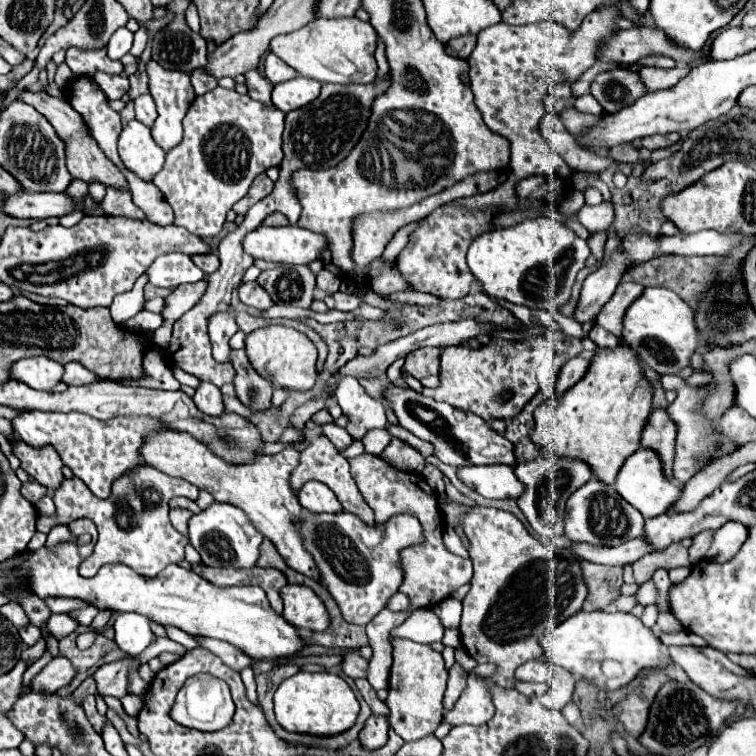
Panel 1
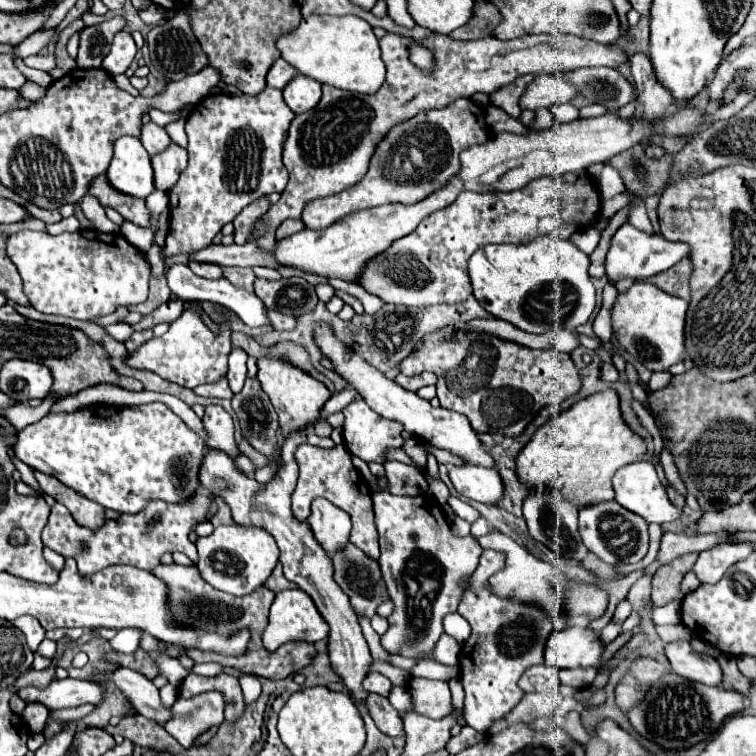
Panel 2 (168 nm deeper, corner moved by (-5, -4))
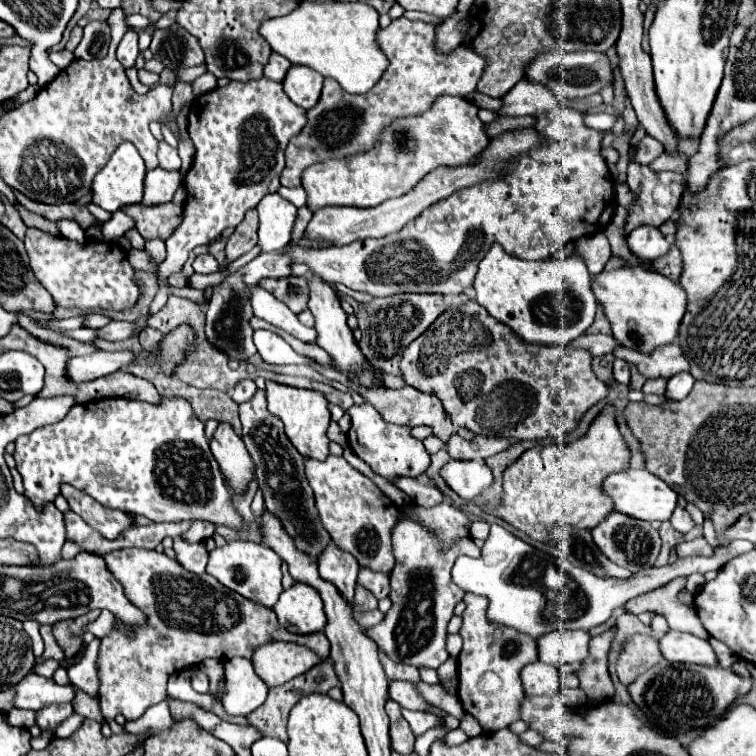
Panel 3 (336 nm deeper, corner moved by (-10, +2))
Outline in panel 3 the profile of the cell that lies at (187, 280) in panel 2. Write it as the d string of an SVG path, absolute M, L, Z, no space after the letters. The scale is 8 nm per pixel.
M260 287L252 289L252 307L256 317L288 331L290 335L304 343L316 343L316 329L302 325L298 317L282 301L276 301L276 297L272 297L268 291Z

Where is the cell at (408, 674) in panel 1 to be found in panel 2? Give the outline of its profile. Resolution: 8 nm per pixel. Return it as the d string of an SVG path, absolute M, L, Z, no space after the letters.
M411 677L407 683L407 691L411 695L411 711L441 719L451 711L451 693L447 681L425 679L425 677Z

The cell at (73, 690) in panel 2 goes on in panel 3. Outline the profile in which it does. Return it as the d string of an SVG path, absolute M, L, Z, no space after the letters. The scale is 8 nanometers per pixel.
M28 673L20 685L16 685L16 695L14 695L14 707L18 709L40 709L40 705L52 705L60 701L72 703L76 697L76 691L72 685L58 685L54 679L40 677L36 673Z

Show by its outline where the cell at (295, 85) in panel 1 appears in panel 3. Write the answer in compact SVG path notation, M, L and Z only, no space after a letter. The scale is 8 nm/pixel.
M292 65L284 77L286 95L302 109L312 109L318 103L324 77L304 65Z

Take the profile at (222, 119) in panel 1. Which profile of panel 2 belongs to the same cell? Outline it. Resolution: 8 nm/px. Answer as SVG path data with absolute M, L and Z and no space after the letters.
M267 87L261 95L209 95L193 107L187 117L187 137L189 137L189 165L181 173L175 187L167 191L171 225L167 233L167 255L195 251L213 241L221 227L233 221L243 207L259 199L261 195L271 195L273 191L283 191L289 181L289 171L283 165L283 145L287 139L287 129L295 113L285 105L281 91Z

